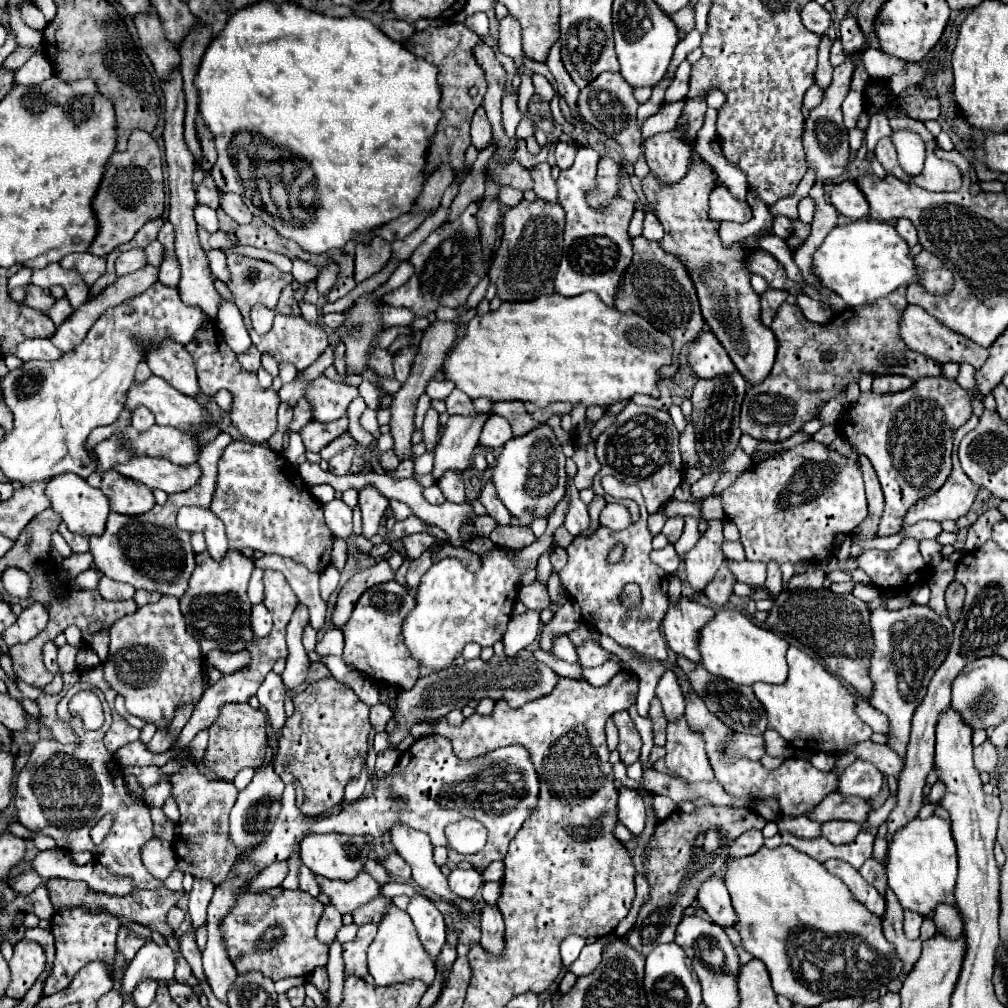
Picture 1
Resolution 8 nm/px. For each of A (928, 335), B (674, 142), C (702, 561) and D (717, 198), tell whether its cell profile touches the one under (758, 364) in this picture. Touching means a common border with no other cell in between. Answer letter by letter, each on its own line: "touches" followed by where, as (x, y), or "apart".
A: apart
B: touches (672, 183)
C: apart
D: touches (708, 207)

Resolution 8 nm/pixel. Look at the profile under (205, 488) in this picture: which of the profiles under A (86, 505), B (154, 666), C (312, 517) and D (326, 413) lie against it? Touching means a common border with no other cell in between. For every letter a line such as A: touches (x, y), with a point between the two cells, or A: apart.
A: touches (104, 525)
B: touches (171, 595)
C: touches (216, 474)
D: apart

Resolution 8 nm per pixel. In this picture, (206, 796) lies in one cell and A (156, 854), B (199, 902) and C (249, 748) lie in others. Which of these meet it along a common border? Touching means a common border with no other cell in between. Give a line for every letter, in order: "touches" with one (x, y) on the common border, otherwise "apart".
A: touches (174, 852)
B: touches (206, 878)
C: touches (225, 780)

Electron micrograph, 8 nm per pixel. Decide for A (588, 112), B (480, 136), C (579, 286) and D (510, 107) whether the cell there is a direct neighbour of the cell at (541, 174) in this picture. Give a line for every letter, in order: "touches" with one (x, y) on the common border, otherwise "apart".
A: apart
B: apart
C: touches (556, 191)
D: apart

